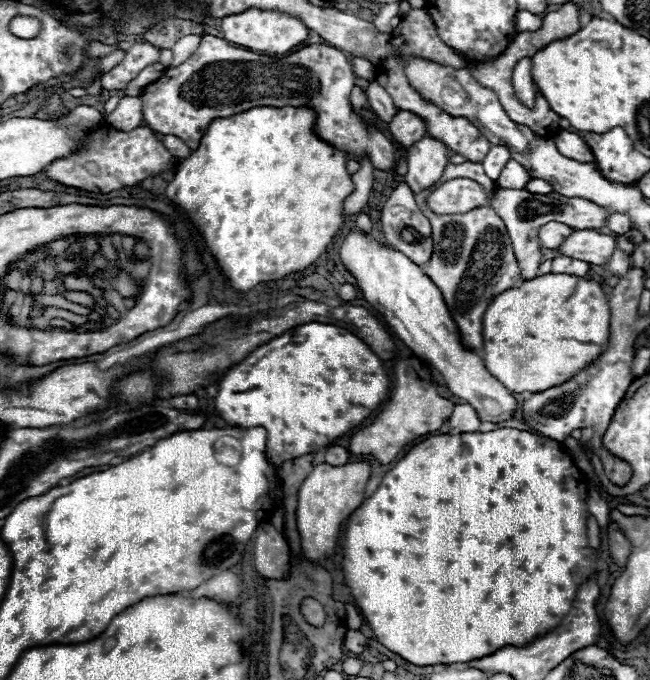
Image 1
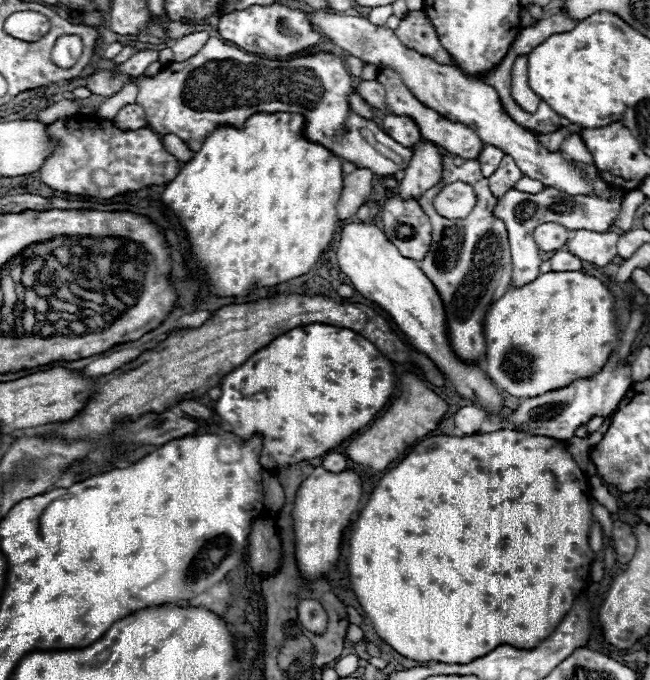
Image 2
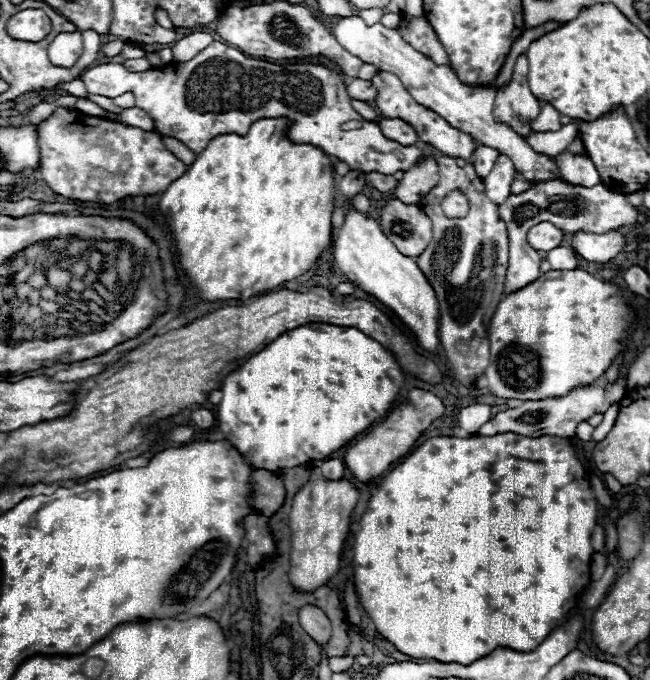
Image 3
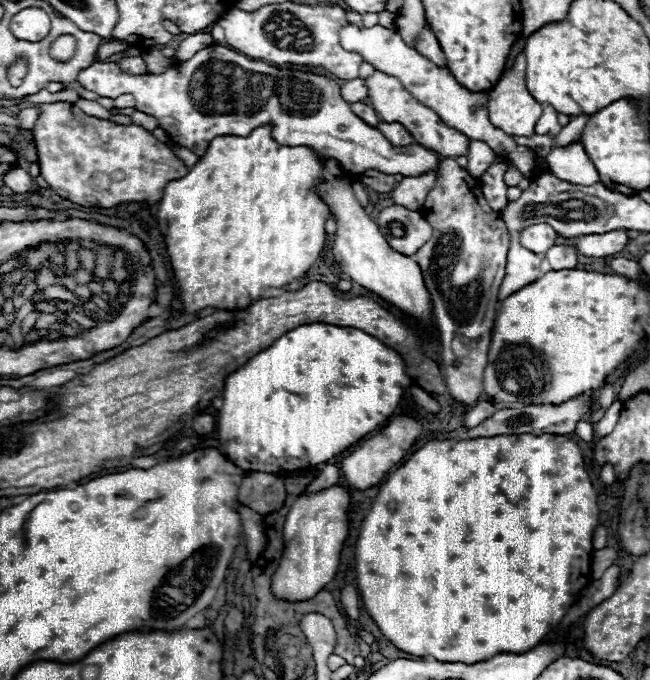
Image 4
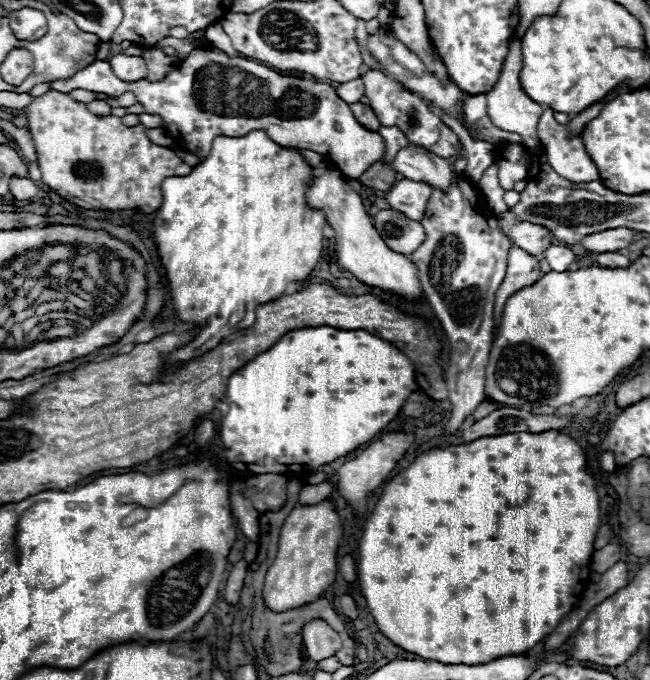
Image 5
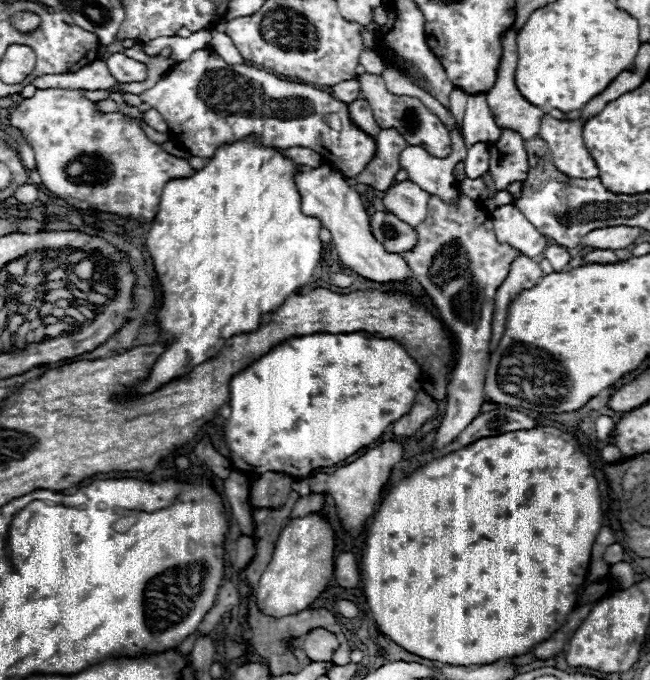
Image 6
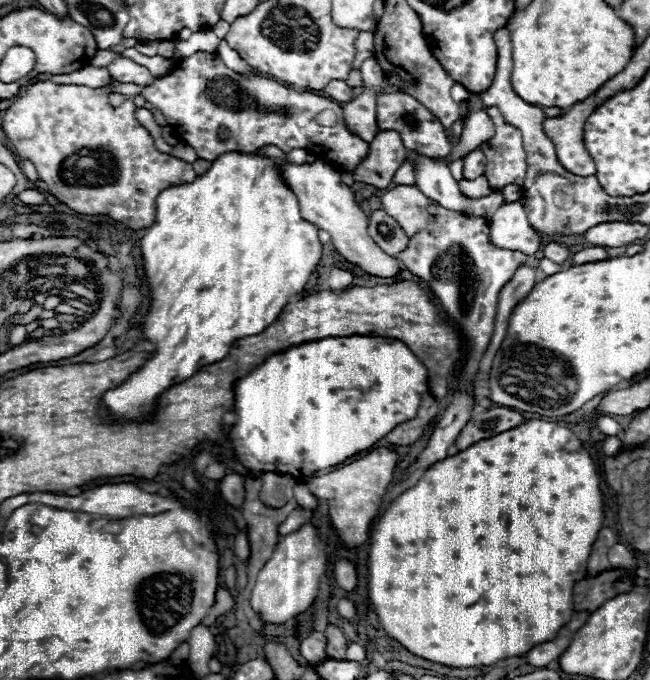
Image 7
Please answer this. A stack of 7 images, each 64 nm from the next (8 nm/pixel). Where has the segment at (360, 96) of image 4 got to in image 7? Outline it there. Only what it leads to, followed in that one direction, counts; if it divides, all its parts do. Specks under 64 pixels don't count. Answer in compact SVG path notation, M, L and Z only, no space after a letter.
M332 80L322 88L320 94L336 102L350 102L354 98L354 88L350 88L344 80Z

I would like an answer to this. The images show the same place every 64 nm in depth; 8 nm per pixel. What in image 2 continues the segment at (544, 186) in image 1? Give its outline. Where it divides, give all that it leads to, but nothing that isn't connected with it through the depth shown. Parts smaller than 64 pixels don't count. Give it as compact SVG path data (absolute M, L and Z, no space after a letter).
M522 176L514 188L520 192L538 192L538 190L542 190L542 184L538 180L530 180L528 176Z

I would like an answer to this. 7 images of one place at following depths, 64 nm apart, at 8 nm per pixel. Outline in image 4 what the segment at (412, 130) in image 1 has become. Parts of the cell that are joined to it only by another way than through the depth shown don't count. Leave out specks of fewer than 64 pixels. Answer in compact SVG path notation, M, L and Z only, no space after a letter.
M380 122L380 124L378 124L378 130L388 138L388 142L390 142L394 148L398 148L398 146L408 146L408 144L414 142L414 138L412 138L412 136L404 130L404 126L398 124L398 122L392 122L392 124Z

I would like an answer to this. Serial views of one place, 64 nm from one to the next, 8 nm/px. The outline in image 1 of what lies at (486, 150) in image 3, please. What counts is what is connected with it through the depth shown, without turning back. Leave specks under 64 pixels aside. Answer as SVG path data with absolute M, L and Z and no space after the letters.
M492 146L486 154L486 158L482 160L482 166L484 166L484 172L486 176L490 176L492 180L498 178L500 170L504 168L504 164L510 160L510 152L506 146Z

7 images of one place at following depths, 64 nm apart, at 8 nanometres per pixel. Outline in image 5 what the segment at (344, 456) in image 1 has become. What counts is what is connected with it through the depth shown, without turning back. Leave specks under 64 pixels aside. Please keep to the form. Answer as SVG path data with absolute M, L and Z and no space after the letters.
M324 482L324 484L318 484L318 486L304 486L300 490L300 498L298 498L298 504L300 506L314 506L314 504L320 504L324 502L328 496L332 496L334 488L330 482Z

